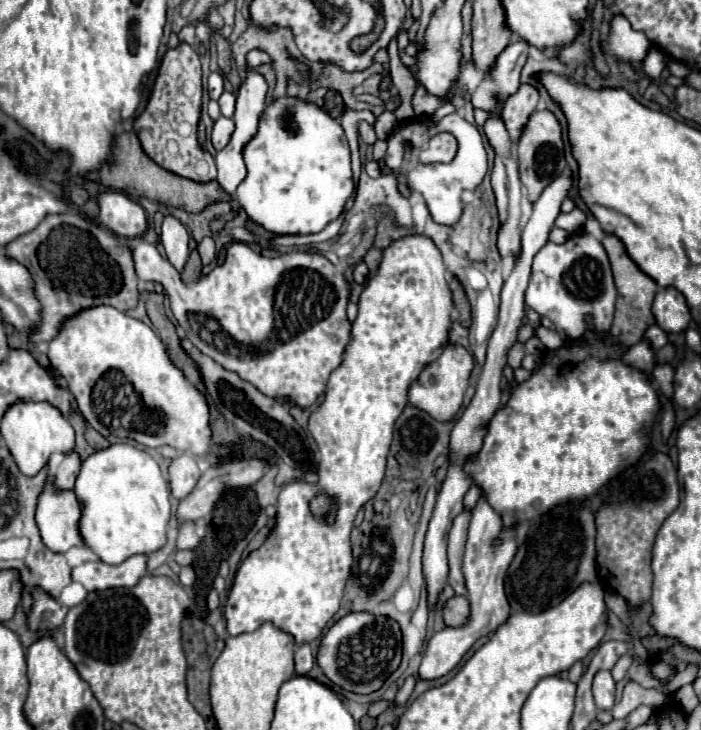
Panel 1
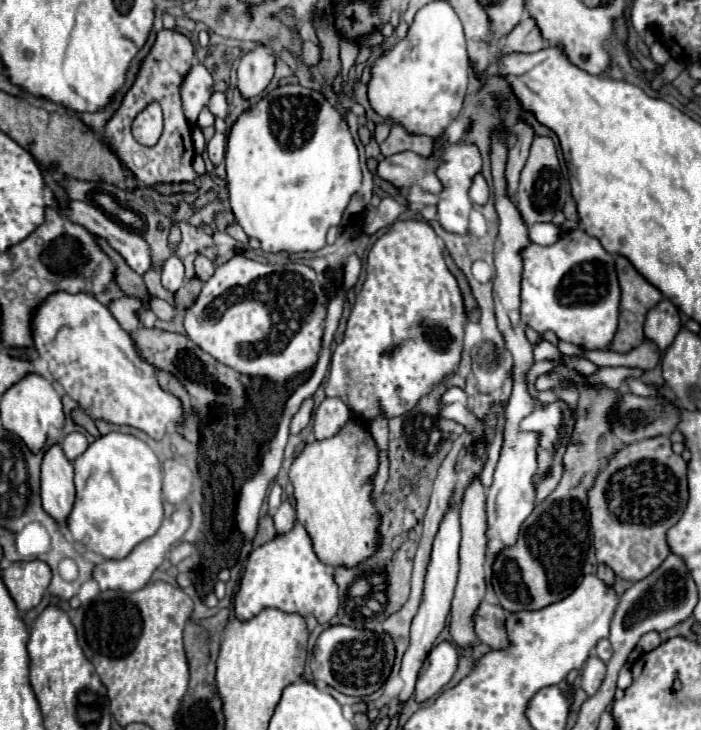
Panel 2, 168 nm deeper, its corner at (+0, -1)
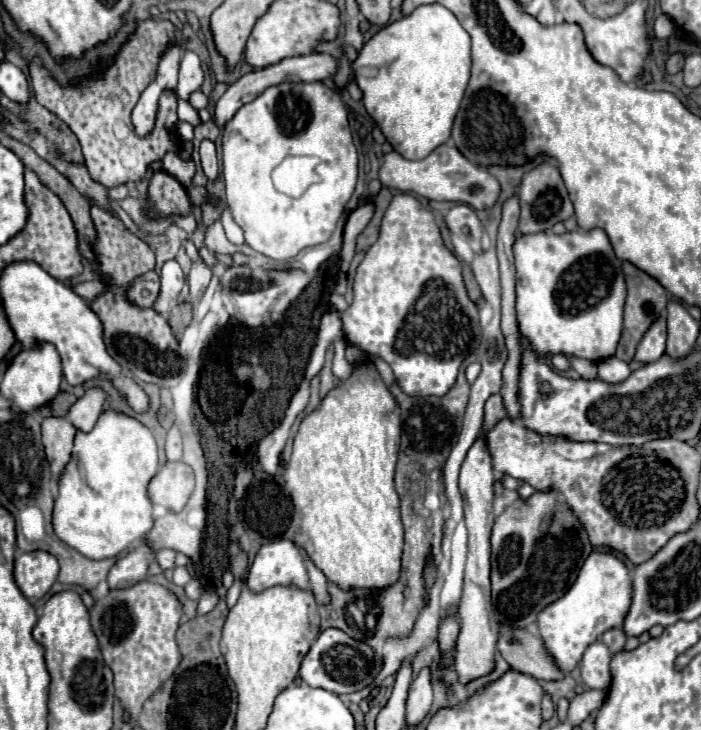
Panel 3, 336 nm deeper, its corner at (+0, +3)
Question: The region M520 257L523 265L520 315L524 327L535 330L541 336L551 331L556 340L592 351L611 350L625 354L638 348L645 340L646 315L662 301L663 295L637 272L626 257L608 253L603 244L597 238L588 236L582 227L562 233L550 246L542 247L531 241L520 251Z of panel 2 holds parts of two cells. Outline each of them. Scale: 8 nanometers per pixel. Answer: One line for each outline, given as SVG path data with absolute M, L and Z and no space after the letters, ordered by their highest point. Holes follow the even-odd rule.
M577 227L570 232L564 232L555 244L539 246L532 241L523 251L521 277L522 325L544 335L547 331L554 333L556 340L578 345L587 350L609 350L614 335L619 326L619 306L621 289L615 268L615 255L608 253L597 238L588 236L582 228Z
M616 256L615 268L621 289L621 302L619 306L619 326L612 343L609 345L609 350L625 354L630 352L630 350L634 350L634 348L638 348L645 340L643 329L646 315L648 315L652 307L656 307L656 304L662 301L663 295L658 288L655 288L644 276L637 272L636 268L632 266L632 263L626 257Z

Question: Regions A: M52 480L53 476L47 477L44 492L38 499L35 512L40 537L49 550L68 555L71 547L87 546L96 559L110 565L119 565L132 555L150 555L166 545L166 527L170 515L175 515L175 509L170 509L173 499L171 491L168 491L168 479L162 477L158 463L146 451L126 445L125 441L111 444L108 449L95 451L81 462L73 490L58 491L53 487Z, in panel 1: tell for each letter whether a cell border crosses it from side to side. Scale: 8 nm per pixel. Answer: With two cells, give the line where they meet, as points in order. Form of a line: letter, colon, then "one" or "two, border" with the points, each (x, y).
A: two, border (73, 489), (80, 508), (79, 533), (87, 545)

